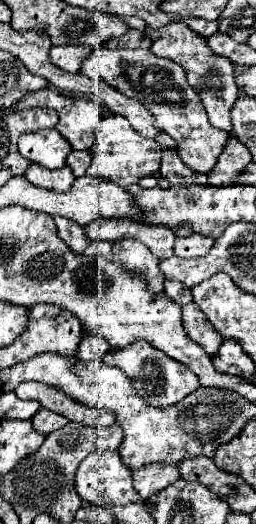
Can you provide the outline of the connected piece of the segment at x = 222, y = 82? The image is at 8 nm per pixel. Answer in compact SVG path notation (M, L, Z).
M181 22L167 24L156 31L147 26L147 34L151 36L151 52L155 56L167 58L185 70L189 84L197 90L197 94L203 100L203 106L209 114L211 126L225 130L225 132L231 132L231 106L237 100L233 62L227 62L227 58L219 58L217 54L211 54L207 40L203 36L195 34L189 26L185 26Z

